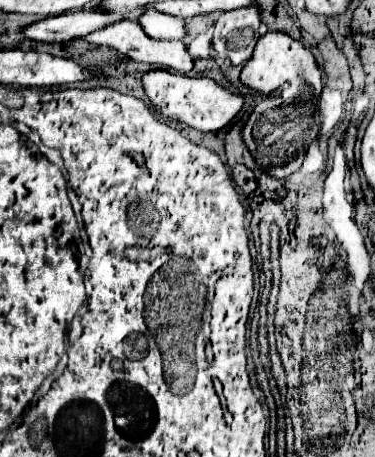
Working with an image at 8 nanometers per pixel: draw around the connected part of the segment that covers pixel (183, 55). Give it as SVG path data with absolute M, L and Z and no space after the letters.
M137 21L115 23L115 27L107 27L107 31L97 31L95 35L87 35L85 41L95 43L95 45L109 45L109 47L121 51L123 55L127 55L133 61L165 65L165 67L169 67L173 71L179 71L179 73L189 73L193 69L193 57L189 55L187 45L183 41L157 41L157 39L149 39L145 35L145 31L139 27Z

